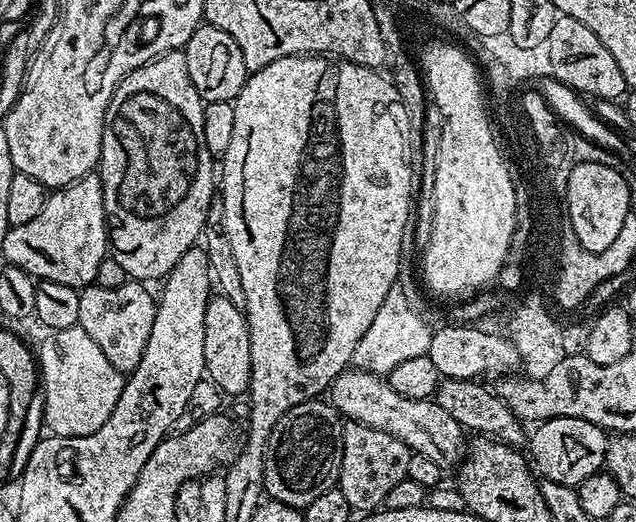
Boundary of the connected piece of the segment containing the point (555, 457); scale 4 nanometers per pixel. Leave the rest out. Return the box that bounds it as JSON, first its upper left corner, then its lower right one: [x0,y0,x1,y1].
[527,418,607,488]

